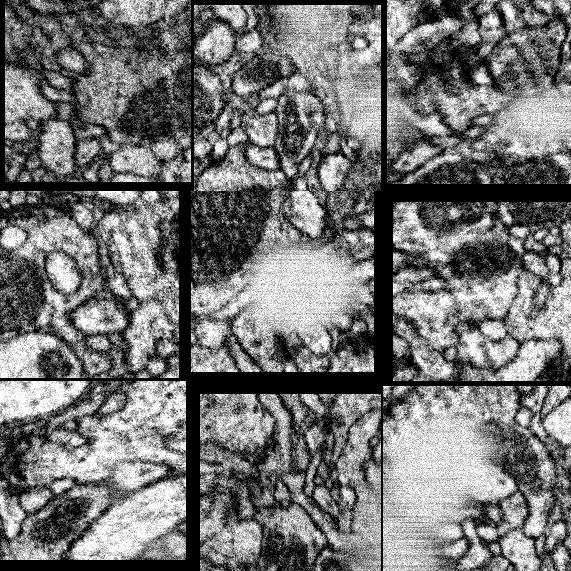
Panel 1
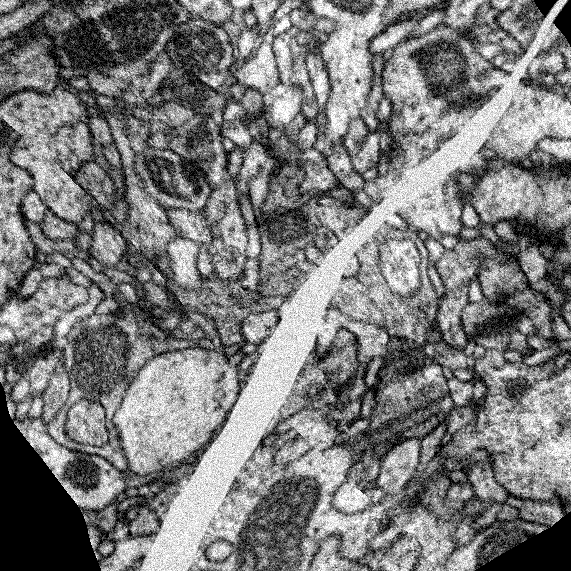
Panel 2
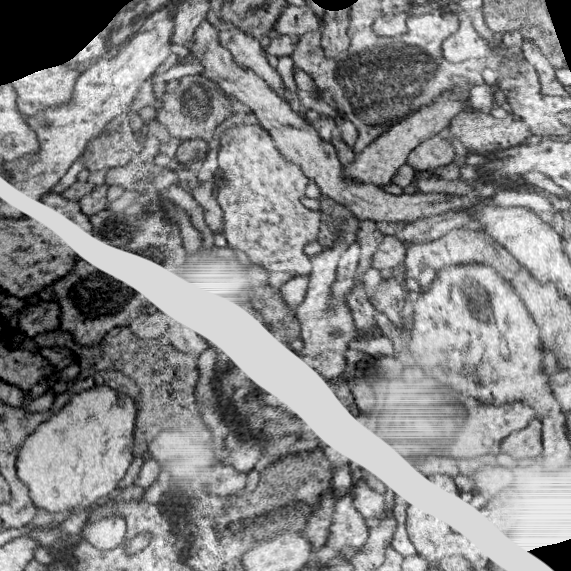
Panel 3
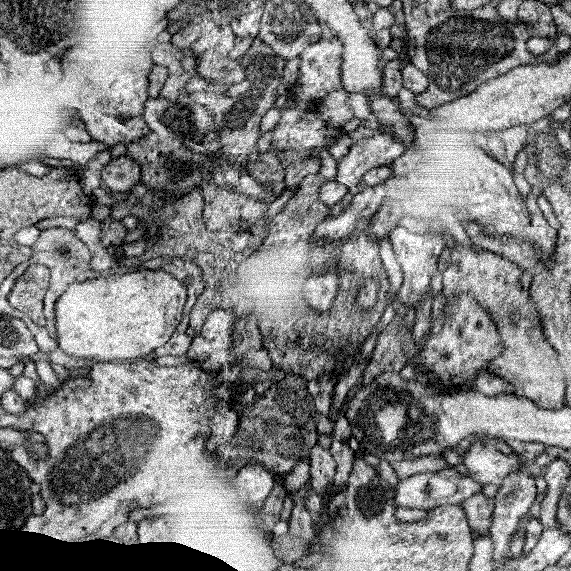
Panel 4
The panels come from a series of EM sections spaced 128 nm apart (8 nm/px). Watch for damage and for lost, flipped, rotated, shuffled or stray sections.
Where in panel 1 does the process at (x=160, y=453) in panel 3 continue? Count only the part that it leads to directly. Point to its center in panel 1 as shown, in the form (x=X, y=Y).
(x=211, y=335)

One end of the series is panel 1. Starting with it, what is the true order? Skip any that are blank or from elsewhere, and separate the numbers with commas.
1, 2, 4, 3

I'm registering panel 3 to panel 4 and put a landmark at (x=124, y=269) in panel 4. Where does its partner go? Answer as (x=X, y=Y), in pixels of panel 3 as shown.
(x=66, y=397)

